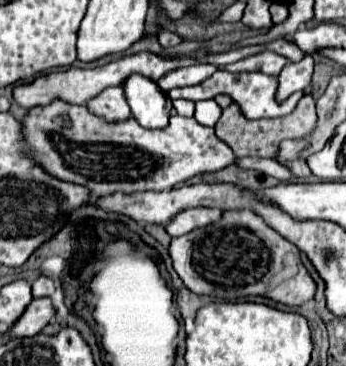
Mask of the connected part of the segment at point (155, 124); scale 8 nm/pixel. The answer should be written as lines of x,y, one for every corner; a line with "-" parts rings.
131,75
123,85
135,121
145,129
165,129
171,117
169,97
147,77

